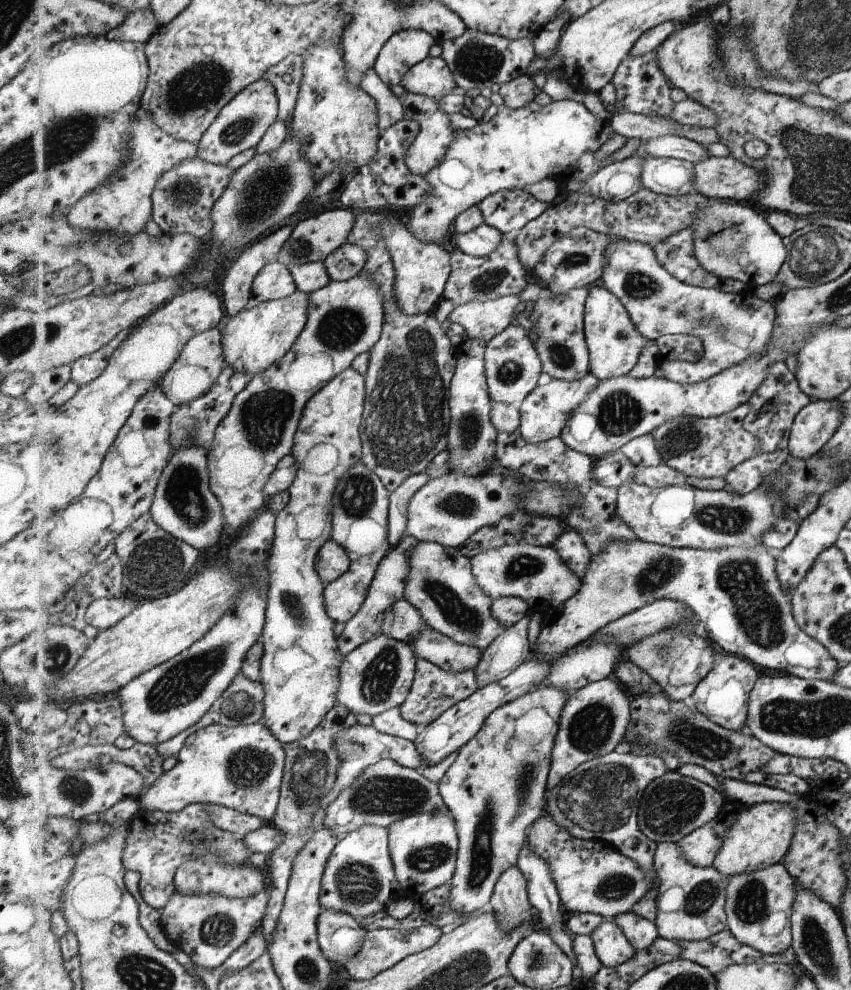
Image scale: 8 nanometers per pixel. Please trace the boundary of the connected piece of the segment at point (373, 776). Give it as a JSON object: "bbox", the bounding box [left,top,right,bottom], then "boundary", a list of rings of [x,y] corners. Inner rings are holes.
{"bbox":[323,759,450,841],"boundary":[[[384,759],[378,764],[370,765],[350,786],[347,786],[341,792],[340,796],[326,809],[326,818],[323,826],[333,830],[335,835],[338,835],[338,838],[343,841],[351,832],[357,831],[366,825],[378,825],[389,828],[405,818],[434,811],[450,812],[440,794],[439,782],[435,783],[423,778],[419,770],[415,771],[414,769],[403,767],[392,759]]]}

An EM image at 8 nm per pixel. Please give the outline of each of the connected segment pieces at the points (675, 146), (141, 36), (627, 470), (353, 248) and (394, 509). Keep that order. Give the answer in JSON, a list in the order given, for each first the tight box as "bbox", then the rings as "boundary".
[{"bbox":[641,135,709,164],"boundary":[[[664,135],[649,139],[641,150],[645,150],[651,157],[680,159],[693,164],[709,157],[705,146],[676,135]]]},{"bbox":[106,6,160,44],"boundary":[[[152,6],[148,9],[139,8],[129,13],[123,25],[111,30],[106,38],[111,41],[136,41],[145,44],[151,39],[159,26],[160,23]]]},{"bbox":[591,450,636,489],"boundary":[[[619,450],[593,461],[591,476],[602,486],[619,489],[626,481],[633,480],[636,466]]]},{"bbox":[325,240,367,281],"boundary":[[[350,240],[331,254],[325,265],[333,281],[347,281],[363,273],[367,260],[367,252]]]},{"bbox":[389,472,431,548],"boundary":[[[427,472],[415,474],[408,478],[398,490],[390,494],[389,540],[392,548],[402,542],[408,533],[409,500],[431,481]]]}]

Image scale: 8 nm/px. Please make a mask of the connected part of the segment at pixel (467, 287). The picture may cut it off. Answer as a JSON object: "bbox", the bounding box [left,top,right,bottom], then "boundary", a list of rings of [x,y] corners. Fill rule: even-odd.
{"bbox":[444,240,527,307],"boundary":[[[502,240],[501,245],[488,256],[473,257],[455,249],[450,254],[452,274],[446,285],[444,297],[459,307],[472,301],[491,301],[508,295],[519,295],[527,286],[527,267],[522,262],[516,240]]]}

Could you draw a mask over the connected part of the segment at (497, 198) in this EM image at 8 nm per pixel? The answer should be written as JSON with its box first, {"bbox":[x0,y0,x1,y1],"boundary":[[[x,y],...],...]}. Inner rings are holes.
{"bbox":[481,189,553,232],"boundary":[[[520,189],[499,192],[481,204],[487,224],[499,228],[501,232],[521,231],[530,221],[540,218],[553,204],[541,202],[529,192]]]}

